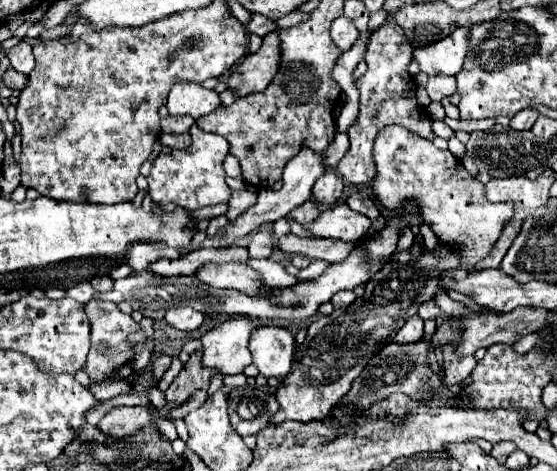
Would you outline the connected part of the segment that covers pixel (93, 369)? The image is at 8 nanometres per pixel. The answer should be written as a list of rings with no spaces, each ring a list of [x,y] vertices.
[[[92,299],[84,305],[84,311],[90,319],[90,329],[92,329],[92,347],[90,347],[88,361],[86,361],[86,373],[92,383],[102,383],[102,381],[112,379],[126,363],[134,359],[134,347],[128,343],[128,335],[136,333],[138,327],[130,315],[124,315],[116,307],[116,303]]]

